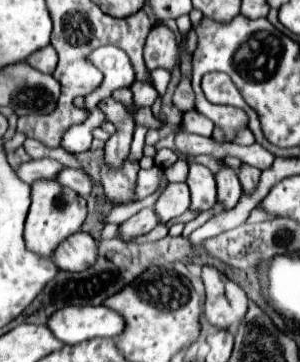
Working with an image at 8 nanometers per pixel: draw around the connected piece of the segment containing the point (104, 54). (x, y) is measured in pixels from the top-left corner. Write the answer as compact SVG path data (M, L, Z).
M105 45L105 47L95 49L91 55L93 55L91 61L103 71L105 79L91 95L85 97L85 111L87 113L91 113L91 109L95 109L95 105L101 99L111 97L111 93L117 87L131 87L131 83L135 81L133 65L131 65L129 57L119 47Z

